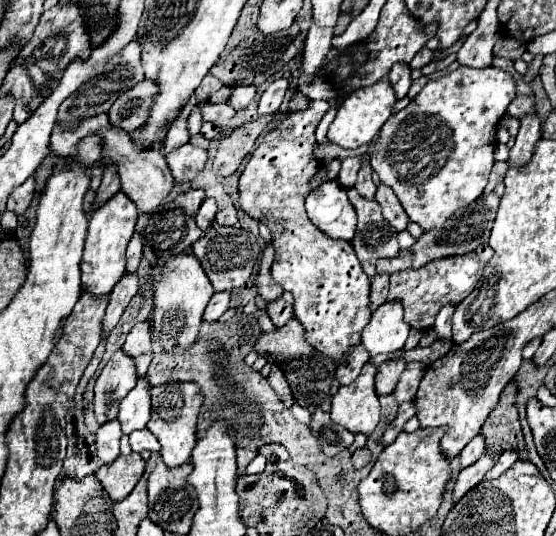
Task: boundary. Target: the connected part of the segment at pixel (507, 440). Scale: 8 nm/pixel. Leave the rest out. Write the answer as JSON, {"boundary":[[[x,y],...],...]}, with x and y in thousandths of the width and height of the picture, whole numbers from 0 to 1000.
{"boundary":[[[919,707],[919,715],[905,726],[905,733],[897,741],[897,752],[890,756],[890,763],[869,789],[865,804],[872,812],[876,838],[890,834],[897,841],[908,841],[908,838],[930,834],[937,841],[937,856],[951,856],[944,823],[941,823],[941,808],[937,808],[930,759],[926,759],[930,737],[933,737],[930,711]]]}

